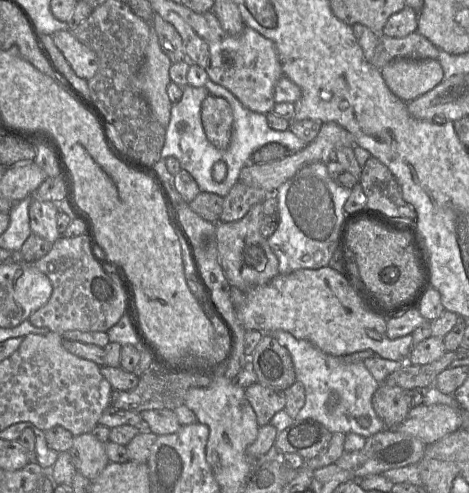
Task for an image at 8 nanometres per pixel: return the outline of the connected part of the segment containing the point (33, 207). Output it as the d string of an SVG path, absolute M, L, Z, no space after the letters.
M33 198L29 206L29 222L32 233L54 243L61 237L57 230L59 204Z

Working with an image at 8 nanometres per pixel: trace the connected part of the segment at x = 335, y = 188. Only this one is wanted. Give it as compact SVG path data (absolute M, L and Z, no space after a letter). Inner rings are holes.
M317 162L302 167L292 178L285 181L274 192L277 199L278 227L267 239L270 248L278 259L279 274L289 274L299 269L319 269L329 265L335 253L340 259L341 242L344 227L351 212L346 212L344 204L351 194L351 189L338 184L332 179L326 163Z

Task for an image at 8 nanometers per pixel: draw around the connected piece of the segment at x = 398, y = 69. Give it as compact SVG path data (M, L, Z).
M395 59L380 73L391 92L406 103L444 80L443 68L436 59Z

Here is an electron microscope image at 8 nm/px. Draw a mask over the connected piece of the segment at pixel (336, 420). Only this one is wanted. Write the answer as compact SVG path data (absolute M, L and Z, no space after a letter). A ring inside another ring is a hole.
M283 330L259 331L263 336L271 336L275 338L279 344L285 347L292 359L296 381L303 384L305 390L305 404L299 411L295 420L313 419L323 424L331 433L356 433L368 438L387 427L383 420L376 414L372 398L380 383L372 376L366 368L363 361L369 357L376 355L370 350L358 351L343 357L328 355L307 340L297 339L290 333ZM335 397L337 402L334 406L330 406L330 399Z

